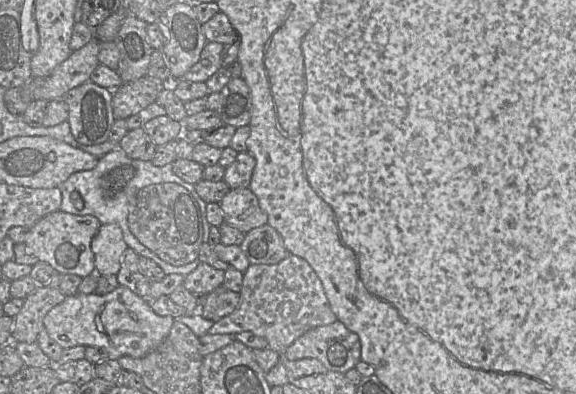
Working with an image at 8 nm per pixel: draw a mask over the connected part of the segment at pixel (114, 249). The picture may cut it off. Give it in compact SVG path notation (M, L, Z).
M102 224L91 242L98 276L117 275L127 248L118 224Z

